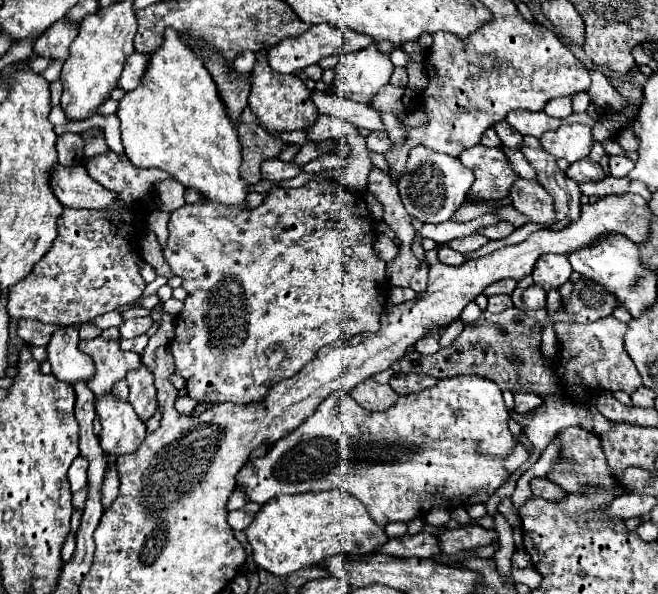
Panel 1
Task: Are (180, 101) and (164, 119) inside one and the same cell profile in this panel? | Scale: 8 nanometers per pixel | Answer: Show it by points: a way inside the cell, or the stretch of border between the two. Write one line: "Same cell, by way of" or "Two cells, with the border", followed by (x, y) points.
Same cell, by way of (173, 109)

